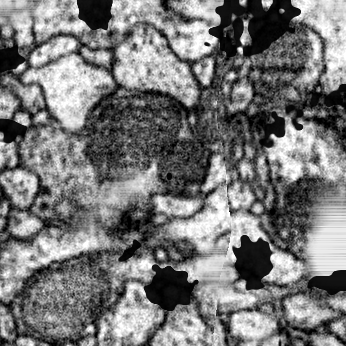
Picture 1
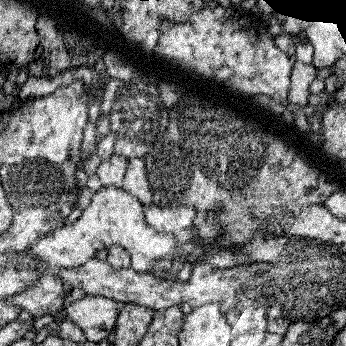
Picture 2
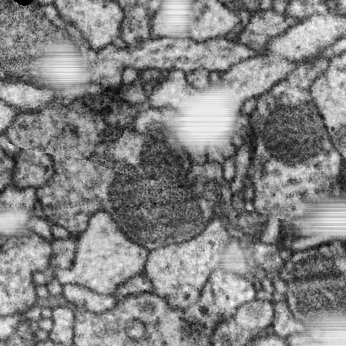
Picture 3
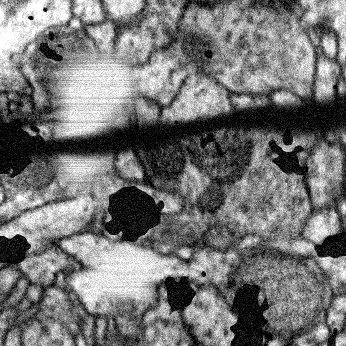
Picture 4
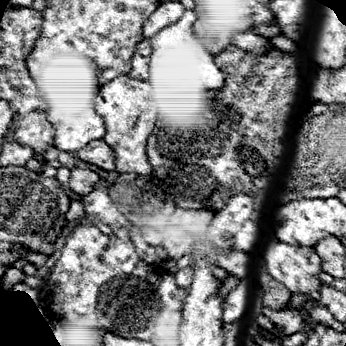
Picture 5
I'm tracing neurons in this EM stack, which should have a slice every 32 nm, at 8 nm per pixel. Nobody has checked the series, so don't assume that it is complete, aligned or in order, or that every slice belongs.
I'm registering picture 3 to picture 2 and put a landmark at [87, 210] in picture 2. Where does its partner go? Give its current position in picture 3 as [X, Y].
[239, 112]

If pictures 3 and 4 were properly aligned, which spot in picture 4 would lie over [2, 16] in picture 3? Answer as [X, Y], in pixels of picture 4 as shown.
[300, 321]

